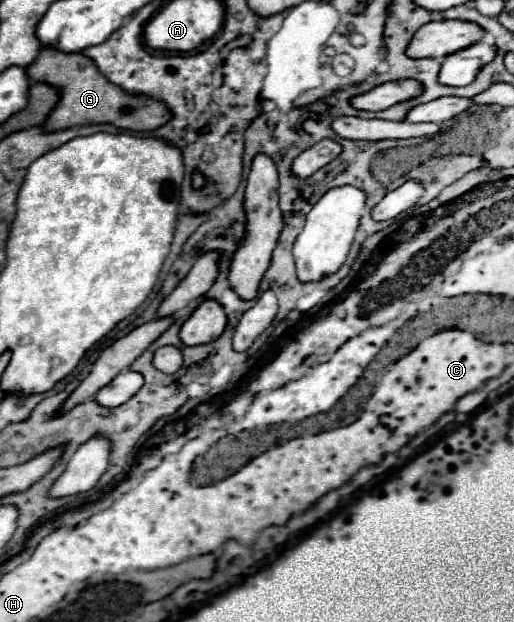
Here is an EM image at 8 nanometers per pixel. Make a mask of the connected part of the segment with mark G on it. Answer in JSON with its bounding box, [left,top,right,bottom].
[27,49,171,133]

